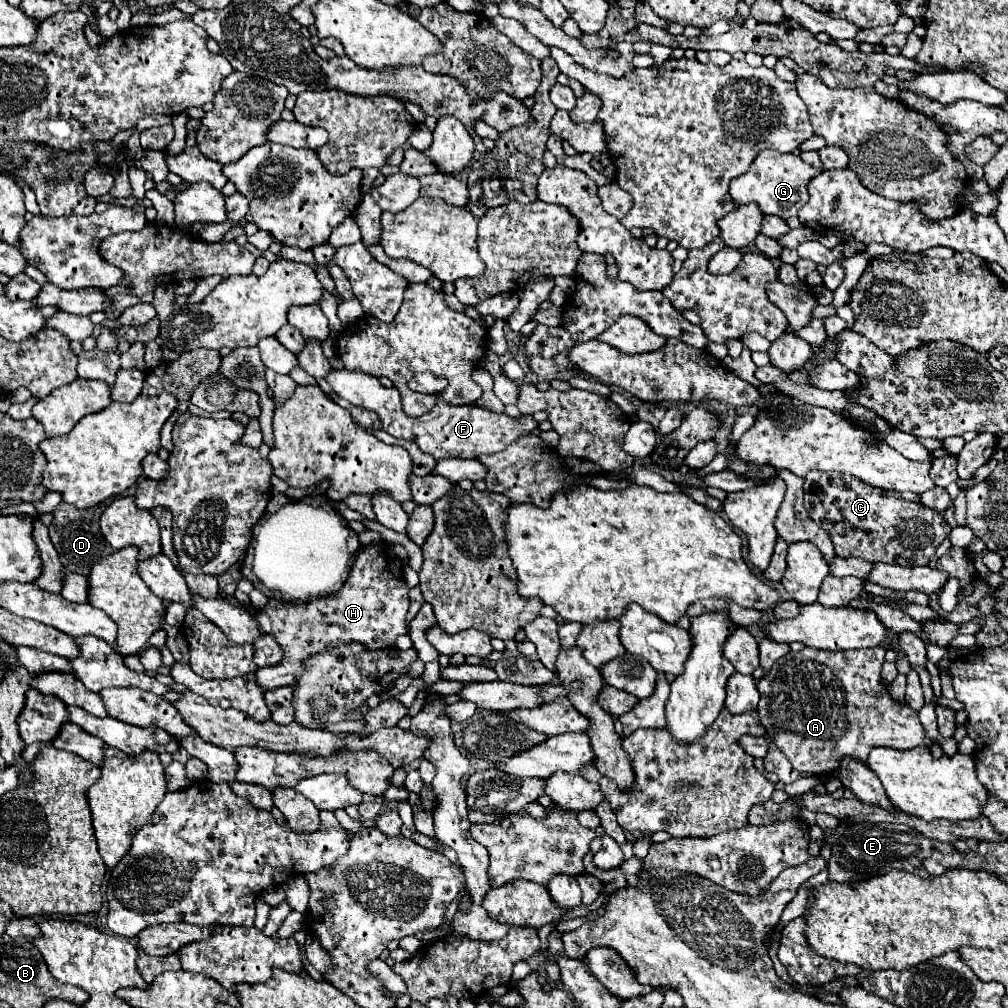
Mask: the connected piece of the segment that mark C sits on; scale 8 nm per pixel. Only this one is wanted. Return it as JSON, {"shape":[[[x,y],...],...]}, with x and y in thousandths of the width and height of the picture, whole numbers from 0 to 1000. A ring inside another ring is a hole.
{"shape":[[[804,467],[798,475],[798,503],[804,515],[823,531],[829,551],[835,555],[855,553],[863,559],[921,561],[944,527],[931,507],[915,501],[913,491],[865,483],[841,469],[823,473],[819,467]]]}

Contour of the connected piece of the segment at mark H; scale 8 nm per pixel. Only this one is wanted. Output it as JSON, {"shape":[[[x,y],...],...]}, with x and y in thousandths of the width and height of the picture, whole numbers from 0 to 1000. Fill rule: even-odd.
{"shape":[[[385,539],[365,541],[353,551],[349,570],[345,578],[325,594],[313,594],[306,600],[286,600],[268,594],[254,610],[258,624],[274,634],[282,646],[282,658],[274,662],[262,662],[254,666],[254,676],[260,686],[268,686],[280,680],[292,680],[294,670],[306,650],[319,646],[325,640],[357,636],[369,644],[383,644],[393,638],[393,632],[403,630],[403,610],[407,602],[405,580],[399,568],[399,557],[393,553]]]}

